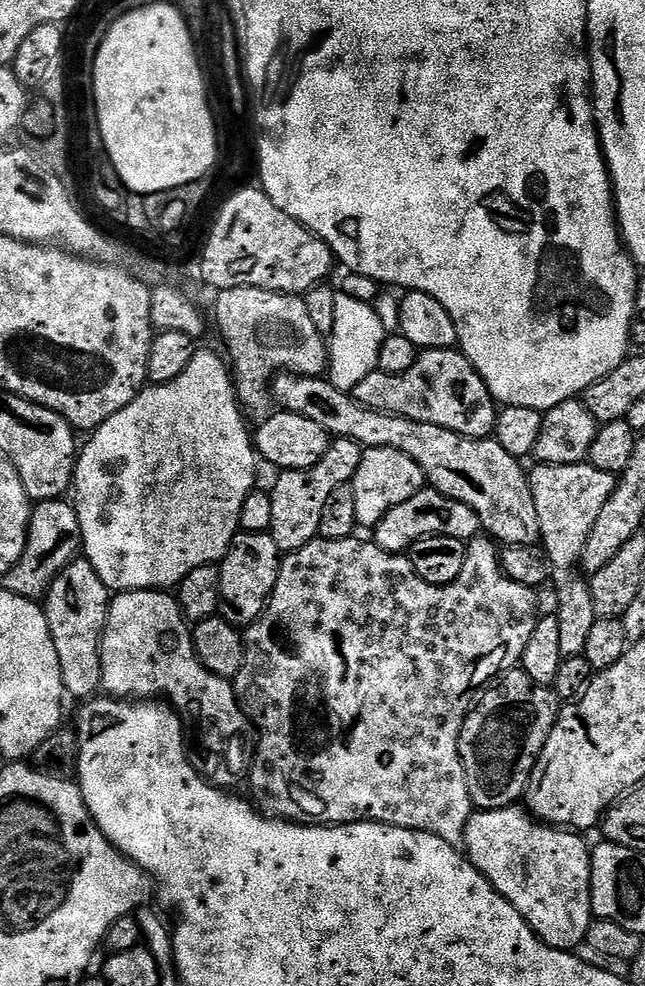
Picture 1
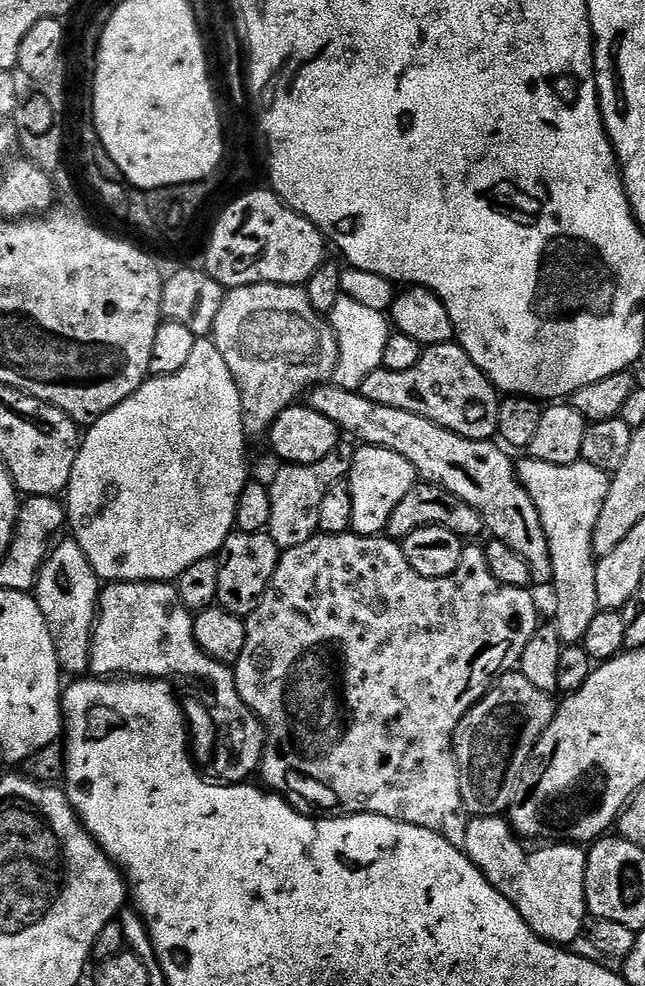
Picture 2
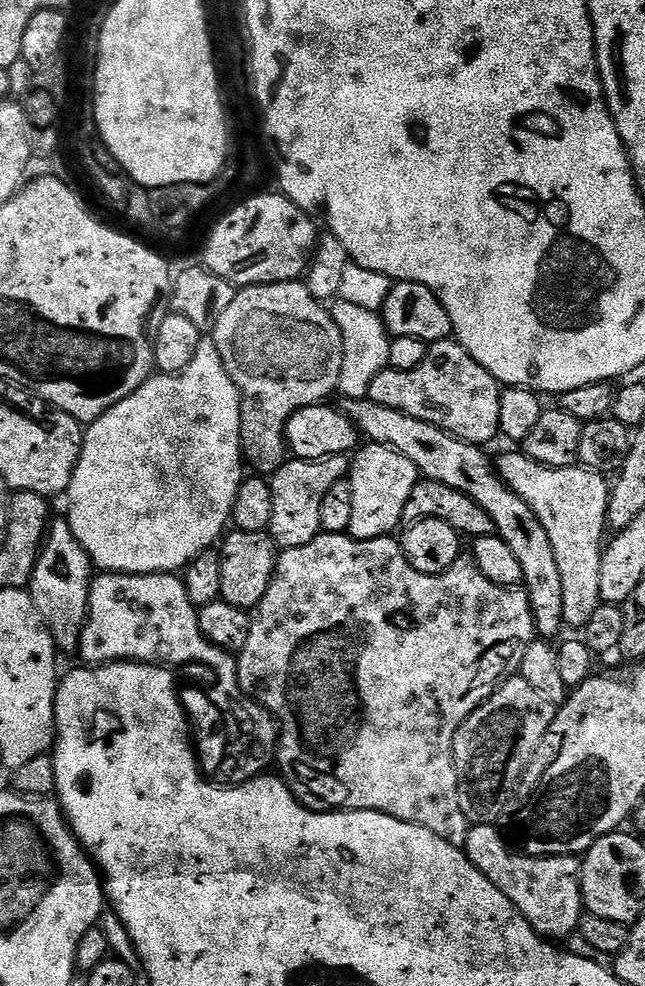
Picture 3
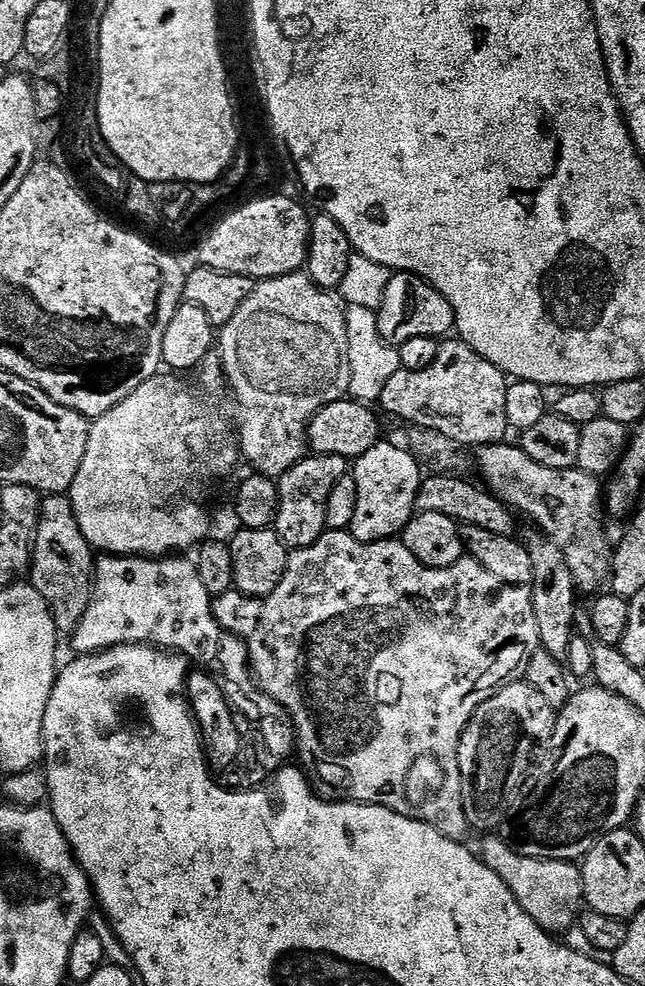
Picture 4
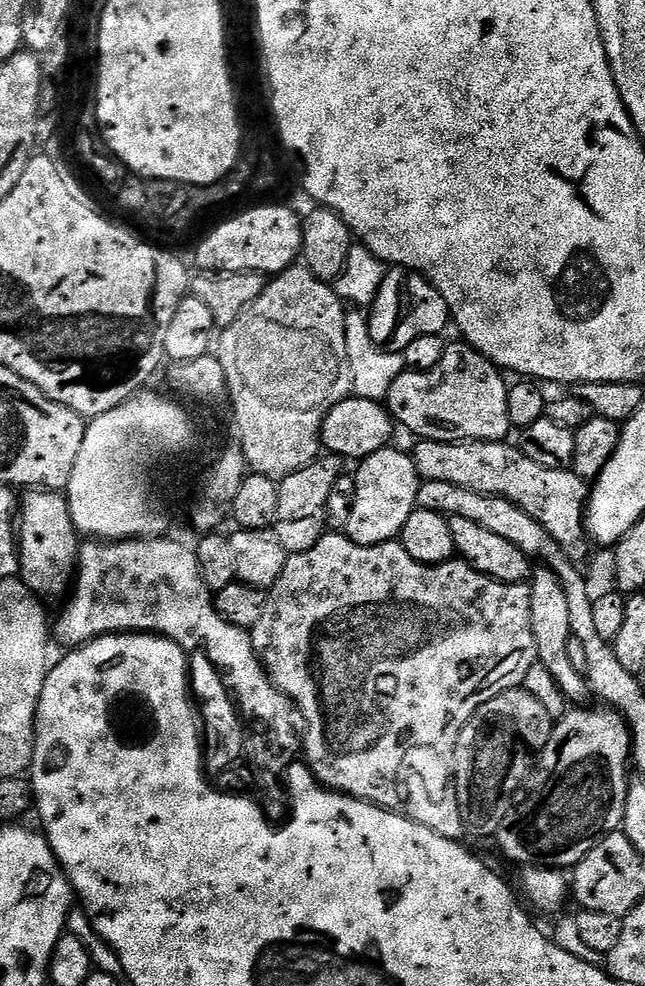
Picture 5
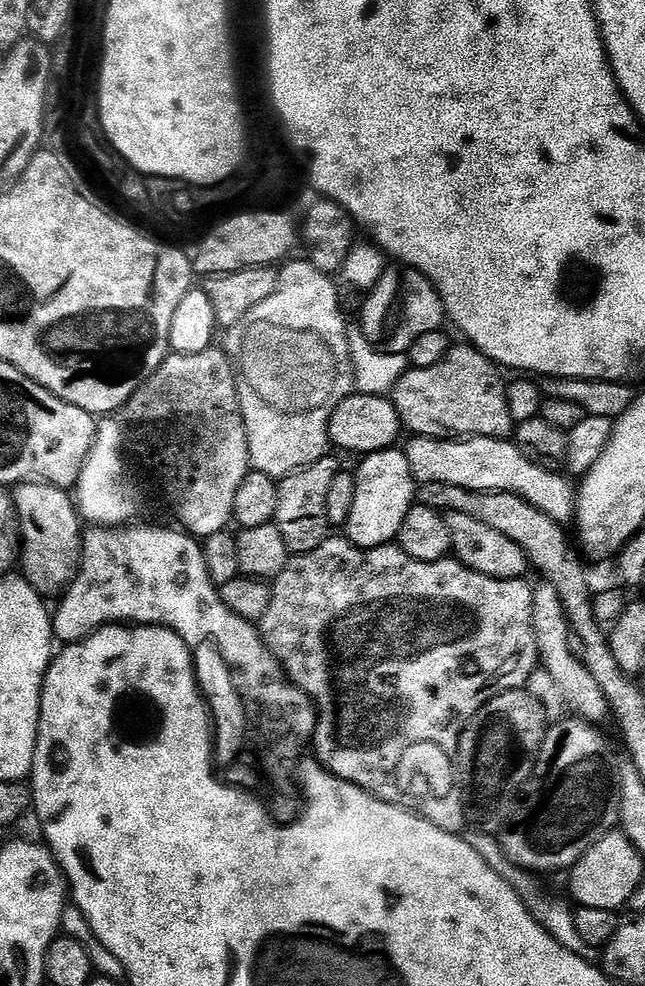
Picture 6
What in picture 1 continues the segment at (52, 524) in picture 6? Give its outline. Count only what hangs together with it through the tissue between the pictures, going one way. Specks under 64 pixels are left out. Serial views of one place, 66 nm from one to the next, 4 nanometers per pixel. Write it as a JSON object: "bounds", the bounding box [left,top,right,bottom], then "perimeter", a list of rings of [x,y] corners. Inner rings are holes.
{"bounds":[42,558,110,698],"perimeter":[[[83,558],[71,560],[69,564],[54,578],[42,607],[48,625],[50,626],[50,638],[54,638],[54,650],[58,650],[58,666],[62,670],[62,682],[64,691],[69,697],[92,698],[101,691],[100,687],[100,643],[108,617],[110,603],[110,589],[98,578],[94,566]]]}

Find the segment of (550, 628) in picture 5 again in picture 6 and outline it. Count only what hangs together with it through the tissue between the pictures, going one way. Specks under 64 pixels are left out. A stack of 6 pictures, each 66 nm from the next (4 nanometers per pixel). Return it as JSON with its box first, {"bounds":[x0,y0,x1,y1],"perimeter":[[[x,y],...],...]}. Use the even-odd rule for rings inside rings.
{"bounds":[532,583,610,726],"perimeter":[[[541,583],[539,587],[532,594],[532,625],[539,667],[544,668],[546,674],[554,677],[558,691],[562,693],[562,698],[566,698],[568,711],[575,719],[600,726],[603,720],[607,721],[610,716],[606,694],[602,694],[598,682],[594,682],[590,670],[586,670],[583,659],[575,657],[570,650],[569,639],[572,635],[572,627],[568,624],[566,606],[562,606],[562,598],[558,598],[558,594],[549,584]]]}

